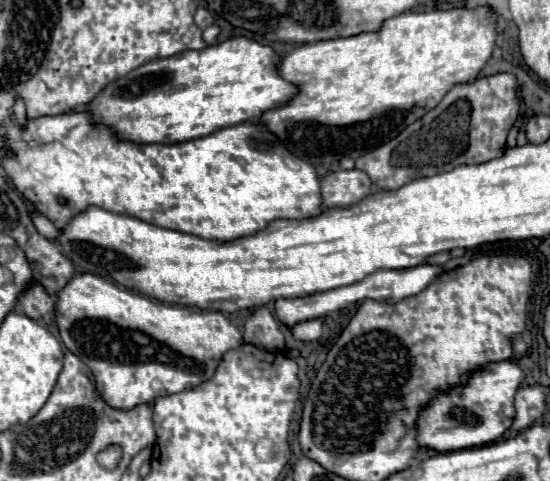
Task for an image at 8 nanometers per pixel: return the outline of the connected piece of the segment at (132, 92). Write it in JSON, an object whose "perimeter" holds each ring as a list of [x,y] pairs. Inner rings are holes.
{"perimeter":[[[244,36],[228,38],[224,42],[206,46],[204,50],[184,50],[176,56],[154,60],[132,70],[128,76],[108,84],[86,106],[86,110],[92,112],[94,120],[114,128],[122,140],[134,140],[146,144],[148,142],[174,144],[174,142],[202,138],[220,128],[242,124],[252,118],[260,118],[264,112],[272,108],[286,106],[298,94],[298,86],[286,82],[278,74],[280,60],[282,58],[278,56],[278,52],[268,44],[260,44]]]}

